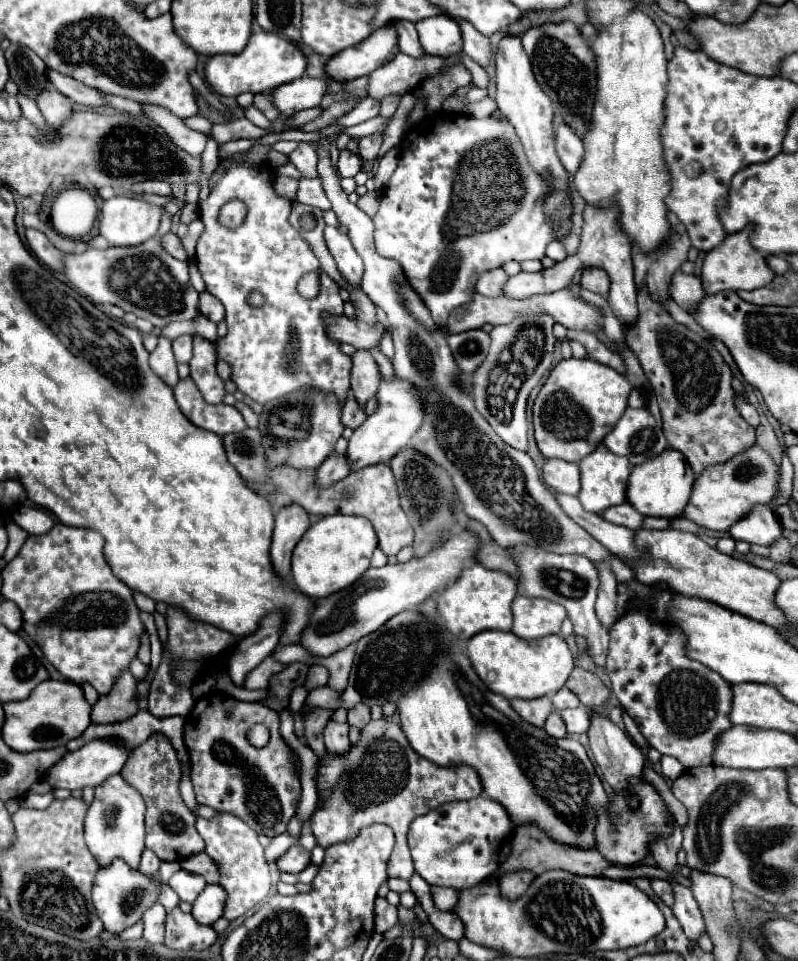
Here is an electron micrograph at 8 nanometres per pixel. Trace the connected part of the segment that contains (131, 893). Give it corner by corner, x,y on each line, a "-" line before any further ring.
114,860
110,868
98,870
92,886
92,902
94,902
96,914
104,924
104,930
112,934
120,934
128,926
136,924
146,912
146,908
150,908
150,904
158,900
158,888
160,888
160,882
148,880
140,872
130,872
130,868
126,868
126,864
122,864
120,860

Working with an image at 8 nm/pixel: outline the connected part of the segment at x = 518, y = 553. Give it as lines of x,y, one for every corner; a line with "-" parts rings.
512,544
506,548
510,558
518,570
518,594
528,598
546,598
558,602
566,608
568,618
574,624
576,636
582,636
588,646
590,658
606,670
606,654
608,654
608,630
600,624
594,604
596,604
596,590
598,590
598,574
594,564
586,556
578,554
556,554
548,552
540,546
526,546
526,544

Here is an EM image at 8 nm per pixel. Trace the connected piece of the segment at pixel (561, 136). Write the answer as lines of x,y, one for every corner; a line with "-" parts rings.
560,122
556,126
556,152
564,168
570,174
576,174
584,158
584,144
580,142
578,136
574,136
572,128
566,128
566,124
560,124

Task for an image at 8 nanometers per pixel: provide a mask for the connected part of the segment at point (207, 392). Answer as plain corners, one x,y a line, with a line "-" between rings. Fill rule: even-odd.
194,336
194,356
190,360
190,378
210,404
224,400
224,382
216,374
216,348
210,340

